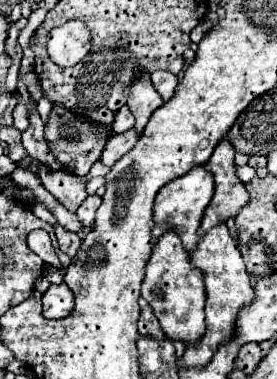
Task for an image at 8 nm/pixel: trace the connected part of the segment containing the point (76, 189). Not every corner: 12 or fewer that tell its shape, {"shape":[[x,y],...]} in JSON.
{"shape":[[32,159],[44,185],[68,211],[88,197],[86,183],[110,169],[100,161],[86,177]]}

